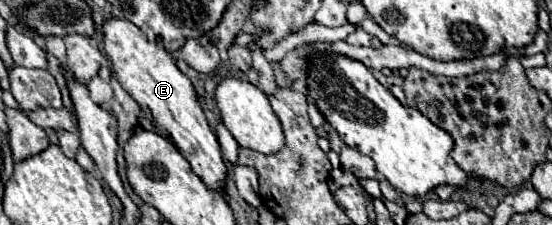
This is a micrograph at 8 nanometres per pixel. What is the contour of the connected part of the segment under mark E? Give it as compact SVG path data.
M127 19L105 21L103 35L105 35L105 51L113 61L115 75L121 87L141 107L147 105L151 109L155 125L169 133L171 141L177 145L181 155L189 161L195 175L199 175L211 191L223 189L229 175L229 163L223 157L221 145L207 123L207 117L197 101L197 93L189 77L179 71L173 57L163 47L149 43L143 31Z

